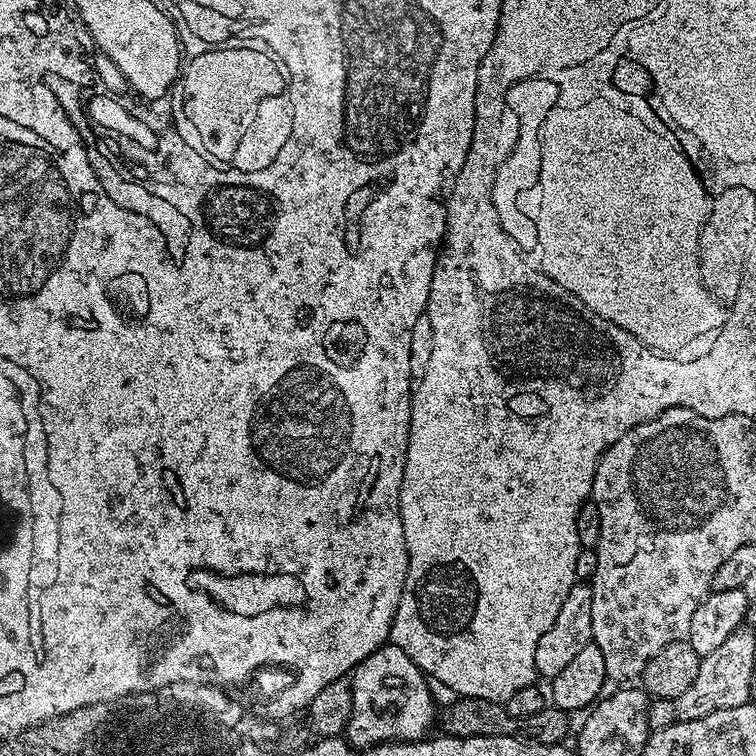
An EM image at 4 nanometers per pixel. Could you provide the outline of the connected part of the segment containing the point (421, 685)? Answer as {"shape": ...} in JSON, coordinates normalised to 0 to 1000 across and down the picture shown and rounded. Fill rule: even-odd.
{"shape":[[[512,851],[508,856],[495,860],[471,882],[463,894],[467,915],[467,939],[458,967],[458,978],[468,989],[496,989],[500,984],[516,984],[530,979],[558,979],[573,967],[579,952],[579,935],[571,922],[573,906],[558,885],[525,852]]]}

